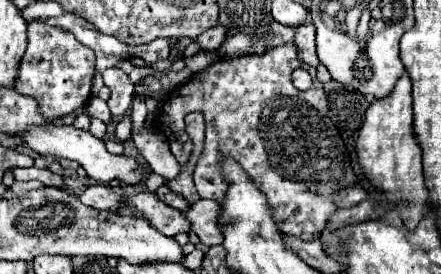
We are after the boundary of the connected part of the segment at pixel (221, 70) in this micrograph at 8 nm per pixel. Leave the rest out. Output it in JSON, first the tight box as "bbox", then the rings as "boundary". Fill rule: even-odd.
{"bbox":[156,41,358,241],"boundary":[[[294,41],[264,55],[220,59],[208,69],[194,73],[188,83],[170,93],[168,103],[162,103],[156,125],[168,137],[170,151],[178,163],[186,163],[192,141],[184,131],[184,117],[200,111],[206,121],[206,139],[194,169],[198,195],[222,203],[226,183],[218,171],[220,159],[216,159],[216,153],[234,157],[248,171],[256,167],[252,179],[276,209],[278,229],[302,241],[314,241],[338,209],[332,195],[356,185],[358,177],[352,171],[348,149],[336,125],[326,115],[326,93],[316,79],[316,69],[304,65],[314,77],[314,85],[308,91],[294,87],[292,73],[302,65],[304,63],[296,59]]]}

